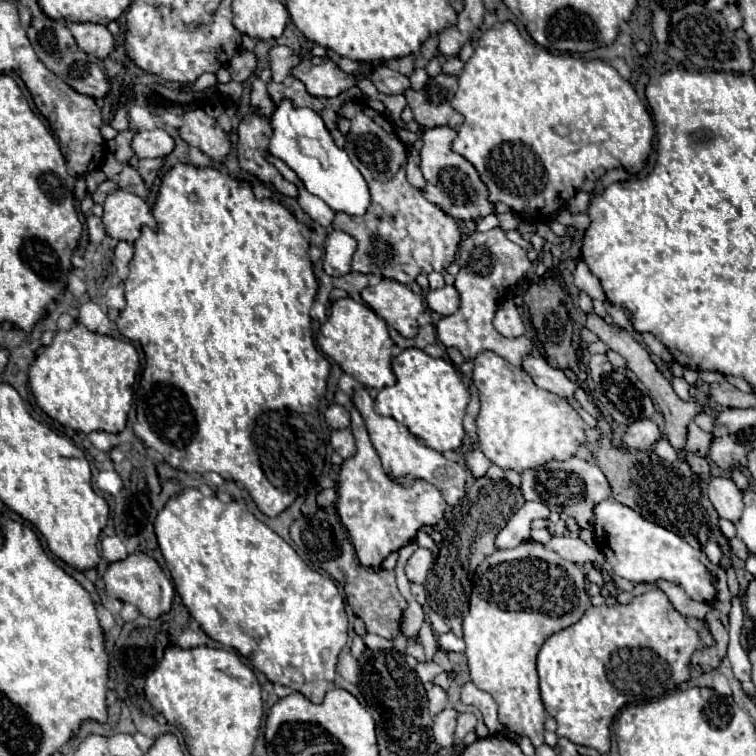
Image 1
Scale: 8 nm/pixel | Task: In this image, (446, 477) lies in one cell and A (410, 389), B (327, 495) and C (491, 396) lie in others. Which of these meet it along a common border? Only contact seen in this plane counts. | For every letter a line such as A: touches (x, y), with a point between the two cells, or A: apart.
A: touches (391, 417)
B: apart
C: apart

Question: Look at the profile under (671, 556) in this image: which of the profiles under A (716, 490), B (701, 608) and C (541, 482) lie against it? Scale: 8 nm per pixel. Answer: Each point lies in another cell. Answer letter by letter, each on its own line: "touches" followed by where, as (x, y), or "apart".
A: apart
B: touches (682, 588)
C: touches (594, 513)

